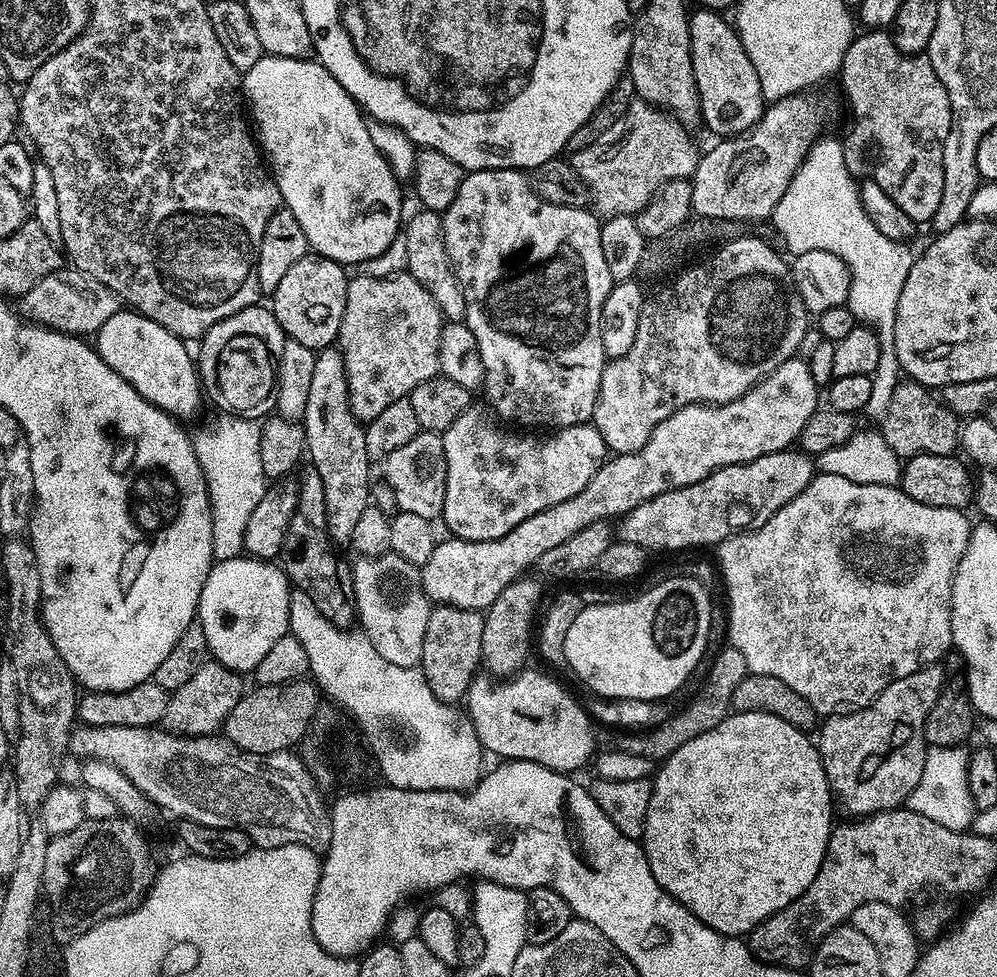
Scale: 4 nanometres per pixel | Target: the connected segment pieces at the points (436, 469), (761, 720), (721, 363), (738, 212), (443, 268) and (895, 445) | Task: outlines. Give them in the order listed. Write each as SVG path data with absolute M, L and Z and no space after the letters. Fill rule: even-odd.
M420 431L406 446L394 450L394 454L385 456L383 483L394 490L401 512L413 512L430 521L435 521L444 511L446 502L446 450L444 438L439 432Z
M737 712L725 716L721 724L714 726L714 730L706 730L706 734L698 734L698 738L690 738L686 746L678 746L678 750L674 750L674 754L670 754L655 773L642 837L642 847L650 862L650 874L658 878L658 886L662 886L662 890L686 906L686 910L693 912L707 928L713 928L723 936L747 937L767 916L773 916L778 910L790 906L790 902L799 898L810 882L814 882L814 874L818 874L828 856L828 839L834 827L834 793L828 784L824 763L820 760L819 747L808 739L809 733L798 731L790 726L790 722L782 722L782 718L774 718L774 714Z
M753 236L729 240L728 243L719 245L713 252L716 253L713 256L706 257L704 261L697 259L695 263L685 267L671 277L667 283L660 286L665 286L665 288L658 289L653 296L651 293L645 299L642 314L638 318L638 334L634 338L634 346L630 346L630 350L626 350L626 354L611 357L605 363L602 370L602 380L598 386L598 402L594 406L591 423L602 434L604 447L609 453L621 456L642 450L642 446L646 446L650 434L654 434L656 427L662 422L666 422L666 418L670 418L670 414L674 414L691 404L725 404L730 402L734 398L746 394L759 380L766 379L774 369L782 366L782 362L793 359L799 353L796 351L799 350L800 343L803 342L804 335L808 332L810 313L802 302L796 285L792 283L789 261L787 259L784 261L776 253L779 251L773 245L762 242Z
M797 94L771 101L765 107L764 117L749 132L717 139L716 145L705 156L703 153L697 159L696 170L690 177L692 210L696 216L753 222L764 222L771 217L782 194L786 194L786 186L790 186L794 174L808 157L808 151L823 133L820 131L824 128L824 116L820 113L819 106L810 97L811 95L808 94Z
M416 210L412 217L407 217L402 228L406 240L407 275L413 276L422 287L438 302L438 310L444 315L445 321L463 321L466 314L466 298L462 294L462 286L452 269L450 258L446 254L444 241L444 222L441 213L427 210ZM409 219L409 220L408 220Z
M901 382L896 385L894 398L882 421L882 431L890 450L901 458L918 454L938 454L950 456L957 451L960 443L960 424L958 417L945 408L939 399L923 384Z

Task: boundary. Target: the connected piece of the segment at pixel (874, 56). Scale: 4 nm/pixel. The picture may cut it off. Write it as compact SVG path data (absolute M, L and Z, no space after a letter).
M864 30L861 33L850 42L838 73L844 96L852 107L852 129L842 136L848 173L854 178L878 182L917 225L927 225L938 210L938 202L942 202L942 150L952 125L952 107L946 86L942 86L938 74L934 74L934 66L927 55L903 53L887 31Z

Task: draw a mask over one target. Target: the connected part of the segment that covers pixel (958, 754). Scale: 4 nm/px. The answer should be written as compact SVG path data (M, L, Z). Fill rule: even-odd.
M929 747L922 778L908 795L906 804L913 812L922 814L922 818L931 818L938 826L946 826L955 832L971 829L972 819L978 809L972 805L970 786L966 782L969 753L963 747L933 748Z

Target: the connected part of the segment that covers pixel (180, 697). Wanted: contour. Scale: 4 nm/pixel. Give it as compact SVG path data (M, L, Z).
M205 662L190 682L178 686L178 690L169 695L163 727L177 736L211 736L219 733L227 721L227 715L246 692L246 686L240 680L243 680L241 673L232 672L215 662Z

